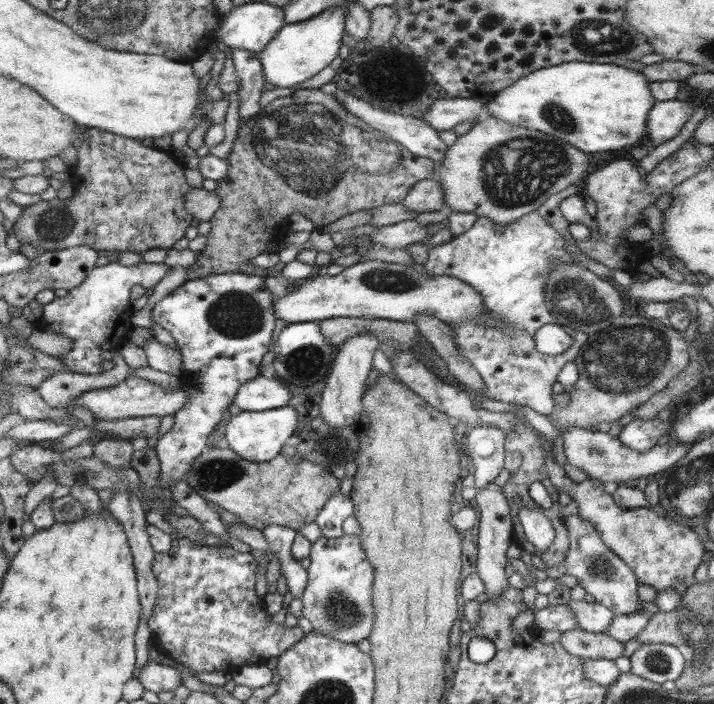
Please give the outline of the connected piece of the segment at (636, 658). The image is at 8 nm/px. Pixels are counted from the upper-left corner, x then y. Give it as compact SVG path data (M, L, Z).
M645 644L639 646L633 652L629 661L631 663L630 673L639 676L645 680L661 685L665 681L675 681L685 670L687 657L682 650L677 647L663 645L663 644Z

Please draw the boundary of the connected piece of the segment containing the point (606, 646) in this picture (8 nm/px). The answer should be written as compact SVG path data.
M573 629L561 633L560 646L579 659L604 659L614 661L622 655L624 644L616 642L605 633L589 633Z

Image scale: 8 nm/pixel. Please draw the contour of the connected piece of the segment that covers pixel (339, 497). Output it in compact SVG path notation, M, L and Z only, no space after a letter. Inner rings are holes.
M336 492L325 502L324 508L317 513L315 518L321 535L325 538L339 538L343 534L341 522L353 514L354 508L355 504L349 496Z

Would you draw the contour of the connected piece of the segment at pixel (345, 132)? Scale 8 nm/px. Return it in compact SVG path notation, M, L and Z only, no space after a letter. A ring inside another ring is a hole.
M295 89L289 96L279 97L273 99L269 104L265 105L257 116L251 116L249 119L242 120L239 123L239 129L237 131L237 137L233 142L231 152L225 159L228 165L227 176L217 182L217 188L212 191L214 196L219 198L220 206L213 216L208 220L210 224L210 230L205 236L205 248L200 252L195 253L195 263L192 266L187 267L188 272L185 281L189 281L194 278L201 278L211 274L226 274L226 273L240 273L245 275L259 275L266 277L266 270L258 268L251 264L252 259L263 252L267 252L268 243L280 243L284 236L275 234L271 230L261 230L261 228L273 228L273 226L283 226L285 224L285 216L297 212L302 214L307 220L310 220L314 225L314 229L319 230L329 225L329 223L335 222L337 219L344 217L346 214L357 212L357 210L375 209L379 206L389 204L401 204L403 198L408 194L408 191L419 180L432 179L436 173L436 164L429 158L417 157L410 154L399 143L394 142L392 138L389 138L387 134L374 130L369 127L363 119L357 119L355 115L351 115L347 107L343 102L336 100L334 95L326 94L319 89Z

